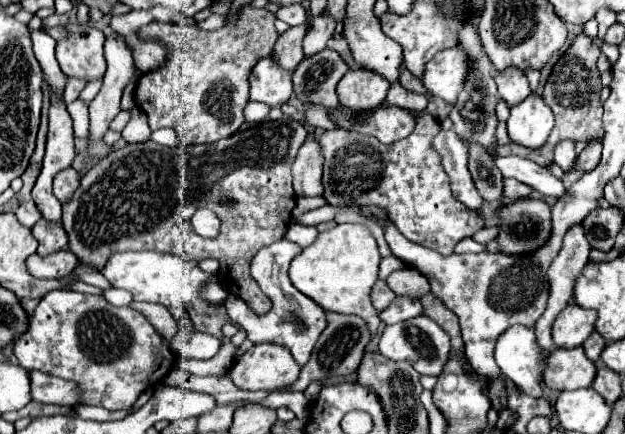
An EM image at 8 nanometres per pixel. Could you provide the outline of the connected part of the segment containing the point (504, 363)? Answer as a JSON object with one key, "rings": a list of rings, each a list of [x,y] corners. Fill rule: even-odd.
{"rings":[[[507,328],[497,338],[495,362],[501,368],[501,374],[513,380],[527,396],[541,398],[541,372],[545,368],[545,360],[541,358],[541,350],[531,328]]]}

